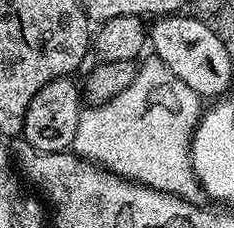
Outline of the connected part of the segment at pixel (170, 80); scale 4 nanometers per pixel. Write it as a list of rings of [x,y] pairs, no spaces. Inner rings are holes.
[[[149,57],[149,60],[138,66],[135,81],[127,85],[123,93],[116,95],[111,101],[100,105],[89,105],[79,117],[79,129],[75,129],[75,137],[71,144],[73,154],[80,155],[114,175],[122,175],[134,183],[142,184],[156,191],[166,191],[177,195],[183,201],[194,203],[196,207],[204,207],[207,196],[201,183],[197,180],[192,165],[192,139],[196,133],[197,123],[203,112],[202,96],[191,89],[191,85],[183,85],[163,60]]]

